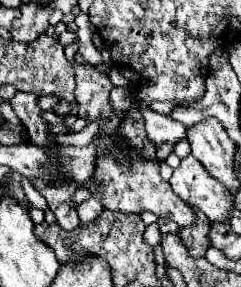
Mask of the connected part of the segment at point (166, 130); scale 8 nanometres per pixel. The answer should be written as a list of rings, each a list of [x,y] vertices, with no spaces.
[[[131,104],[135,110],[139,110],[145,118],[145,128],[147,128],[147,136],[153,144],[161,144],[161,142],[171,142],[175,144],[177,140],[185,138],[185,126],[181,126],[179,122],[173,122],[169,116],[157,114],[153,112],[149,106],[145,104]]]

